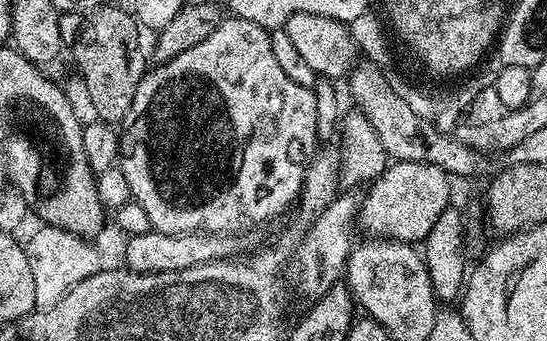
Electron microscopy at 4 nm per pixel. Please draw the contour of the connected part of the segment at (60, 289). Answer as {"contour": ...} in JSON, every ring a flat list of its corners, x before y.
{"contour":[[37,225,37,230,23,243,26,256,30,260,30,272,34,272,34,296,40,308,53,306,74,284,82,284,90,276,99,274,102,269,100,254,87,238,80,238,56,226]]}

